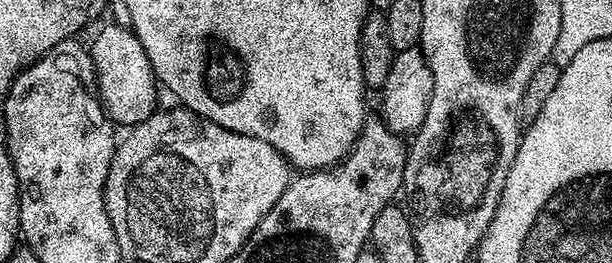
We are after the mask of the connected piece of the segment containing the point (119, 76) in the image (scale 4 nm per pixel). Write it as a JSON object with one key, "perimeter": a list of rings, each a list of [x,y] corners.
{"perimeter":[[[107,22],[107,25],[96,34],[95,41],[89,44],[89,51],[93,84],[112,124],[134,126],[148,120],[157,110],[155,104],[157,81],[155,71],[145,54],[145,46],[141,46],[141,42],[130,27],[126,24]]]}

